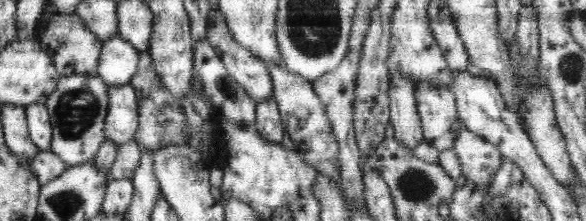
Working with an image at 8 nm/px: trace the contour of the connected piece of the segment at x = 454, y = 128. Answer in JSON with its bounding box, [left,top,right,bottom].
[414,83,463,151]

